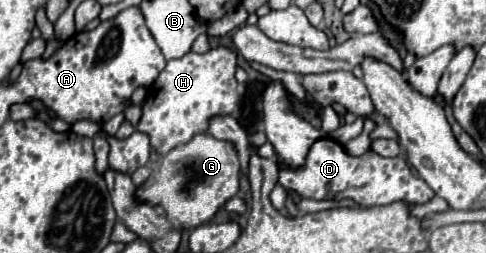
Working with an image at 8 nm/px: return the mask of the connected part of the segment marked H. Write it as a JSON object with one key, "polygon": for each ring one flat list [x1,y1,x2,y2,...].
{"polygon":[[225,46,209,48,205,54,187,52,183,58,169,60,159,78,147,88,137,130,151,138,151,148,157,154,167,154,167,150,189,142,195,134,207,132,211,118,237,114,241,110,241,96,235,70,237,52]]}

